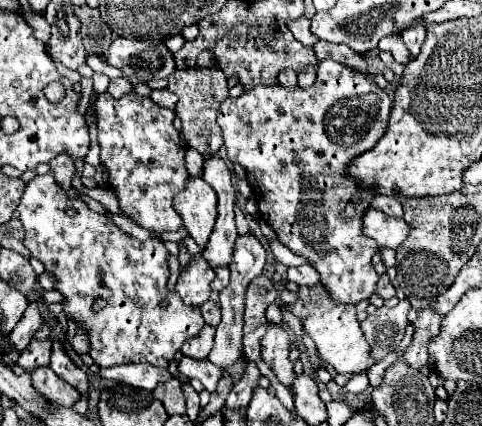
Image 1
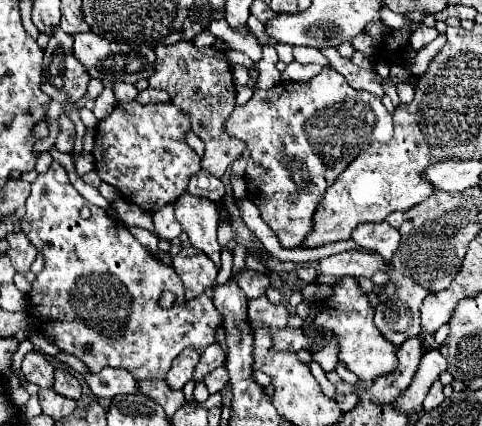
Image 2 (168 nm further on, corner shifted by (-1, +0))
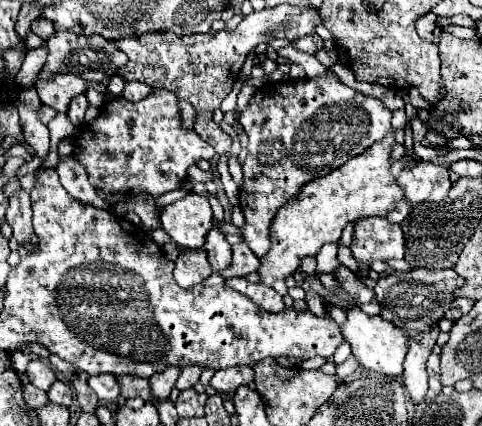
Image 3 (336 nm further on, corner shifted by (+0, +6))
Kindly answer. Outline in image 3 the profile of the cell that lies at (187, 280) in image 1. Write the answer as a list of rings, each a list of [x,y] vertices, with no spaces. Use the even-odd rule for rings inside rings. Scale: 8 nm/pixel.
[[[187,250],[179,254],[175,260],[175,280],[181,288],[191,288],[211,274],[211,264],[207,260],[207,252],[201,250]]]

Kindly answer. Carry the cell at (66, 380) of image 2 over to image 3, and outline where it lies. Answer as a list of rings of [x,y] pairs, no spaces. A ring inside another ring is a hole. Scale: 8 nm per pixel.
[[[57,380],[47,394],[49,394],[49,400],[51,400],[53,404],[67,406],[67,408],[71,406],[71,388],[69,388],[65,382],[59,382],[59,380]]]

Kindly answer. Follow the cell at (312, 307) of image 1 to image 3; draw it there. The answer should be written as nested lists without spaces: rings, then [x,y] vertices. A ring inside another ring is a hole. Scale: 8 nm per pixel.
[[[357,306],[347,312],[347,322],[341,328],[343,338],[351,344],[355,358],[361,362],[363,368],[379,372],[383,376],[401,376],[403,374],[403,360],[407,356],[409,338],[407,334],[393,326],[391,322],[385,322],[381,316],[367,316]]]

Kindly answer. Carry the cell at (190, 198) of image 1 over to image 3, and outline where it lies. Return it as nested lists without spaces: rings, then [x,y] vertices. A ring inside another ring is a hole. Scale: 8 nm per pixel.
[[[189,194],[165,206],[161,212],[163,230],[173,242],[191,250],[205,246],[205,234],[213,228],[211,218],[213,212],[207,198],[199,194]]]

